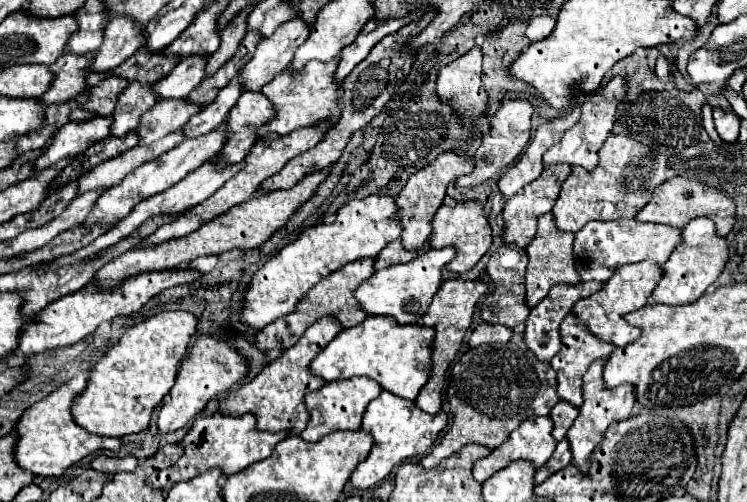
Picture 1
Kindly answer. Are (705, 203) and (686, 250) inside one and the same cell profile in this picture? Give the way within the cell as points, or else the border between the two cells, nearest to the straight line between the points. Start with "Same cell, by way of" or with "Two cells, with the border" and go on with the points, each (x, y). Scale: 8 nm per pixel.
Two cells, with the border (682, 229), (682, 226), (685, 226), (689, 221), (697, 217), (706, 217), (715, 224), (717, 235), (725, 238)

